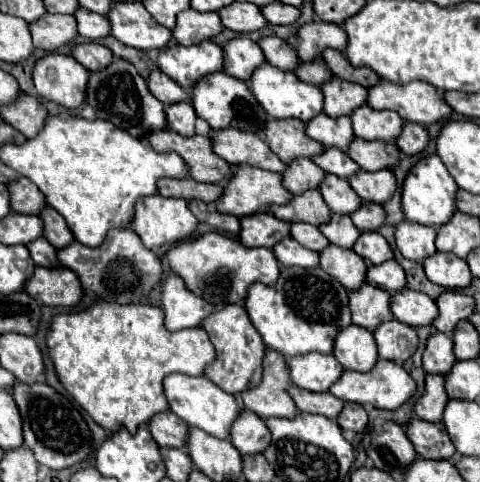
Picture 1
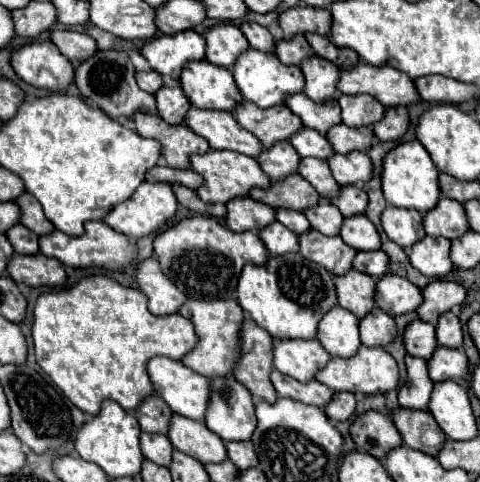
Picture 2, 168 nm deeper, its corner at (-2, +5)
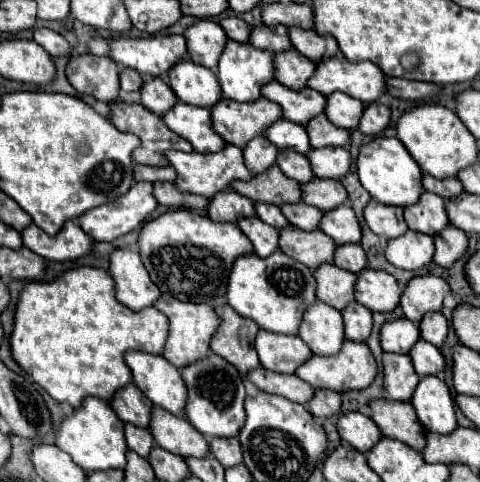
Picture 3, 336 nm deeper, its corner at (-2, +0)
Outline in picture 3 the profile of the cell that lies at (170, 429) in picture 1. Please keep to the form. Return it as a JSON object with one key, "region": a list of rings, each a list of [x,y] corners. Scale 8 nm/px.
{"region":[[[126,384],[124,388],[116,390],[116,394],[110,400],[110,406],[122,422],[130,422],[134,426],[148,428],[152,402],[134,384]]]}

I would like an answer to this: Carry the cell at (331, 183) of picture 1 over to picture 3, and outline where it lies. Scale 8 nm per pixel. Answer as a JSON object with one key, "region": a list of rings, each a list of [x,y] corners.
{"region":[[[278,150],[278,158],[276,158],[276,164],[280,166],[280,170],[296,180],[296,182],[308,182],[314,178],[312,170],[310,170],[310,162],[304,154],[294,154],[292,150]]]}

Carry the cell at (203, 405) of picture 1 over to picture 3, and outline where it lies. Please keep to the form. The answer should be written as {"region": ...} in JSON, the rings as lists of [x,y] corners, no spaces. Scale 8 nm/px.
{"region":[[[126,352],[124,354],[124,362],[128,362],[126,366],[132,372],[132,384],[138,386],[142,390],[142,394],[146,394],[146,398],[156,404],[162,406],[164,410],[172,412],[172,414],[182,414],[184,412],[184,404],[186,404],[186,386],[184,380],[178,372],[176,366],[170,366],[170,362],[166,362],[164,356],[158,354],[148,354],[148,352]]]}

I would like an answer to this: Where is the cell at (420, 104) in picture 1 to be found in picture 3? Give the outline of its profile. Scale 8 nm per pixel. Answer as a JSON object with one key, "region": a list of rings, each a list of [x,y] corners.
{"region":[[[338,54],[316,62],[314,76],[308,78],[306,86],[324,96],[338,90],[366,104],[386,94],[386,76],[372,62],[348,62]]]}

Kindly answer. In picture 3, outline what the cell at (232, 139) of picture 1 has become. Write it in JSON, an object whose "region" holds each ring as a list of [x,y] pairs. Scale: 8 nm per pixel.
{"region":[[[178,100],[166,114],[162,114],[162,120],[172,132],[186,138],[196,152],[216,152],[224,146],[224,140],[210,126],[208,108],[190,106]]]}

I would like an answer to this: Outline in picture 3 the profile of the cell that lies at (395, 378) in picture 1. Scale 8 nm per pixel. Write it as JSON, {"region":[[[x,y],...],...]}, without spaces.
{"region":[[[344,340],[342,350],[338,354],[332,354],[332,356],[312,354],[310,360],[306,360],[306,364],[298,366],[296,376],[302,378],[304,382],[308,382],[312,388],[330,388],[330,390],[336,390],[336,392],[362,390],[362,388],[370,386],[374,376],[376,376],[376,360],[374,360],[370,348],[364,342]]]}

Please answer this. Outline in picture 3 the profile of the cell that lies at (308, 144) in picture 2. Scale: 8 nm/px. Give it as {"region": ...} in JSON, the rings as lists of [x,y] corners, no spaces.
{"region":[[[284,118],[276,120],[270,128],[266,128],[264,138],[268,138],[280,150],[290,148],[290,150],[300,152],[300,154],[306,154],[310,150],[306,130],[294,122],[284,120]]]}

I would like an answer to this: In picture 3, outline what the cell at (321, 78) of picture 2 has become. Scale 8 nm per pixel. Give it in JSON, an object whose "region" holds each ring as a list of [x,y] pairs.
{"region":[[[294,48],[274,54],[274,76],[276,82],[290,88],[304,88],[306,80],[314,74],[314,62],[298,54]]]}

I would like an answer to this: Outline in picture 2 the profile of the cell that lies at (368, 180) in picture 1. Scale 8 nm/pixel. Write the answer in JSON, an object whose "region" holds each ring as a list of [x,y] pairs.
{"region":[[[352,151],[348,155],[334,155],[328,159],[334,179],[340,185],[358,185],[370,181],[374,173],[372,159],[362,151]]]}

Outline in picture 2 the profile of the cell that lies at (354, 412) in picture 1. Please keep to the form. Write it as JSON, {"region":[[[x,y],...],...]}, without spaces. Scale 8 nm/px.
{"region":[[[346,391],[334,393],[334,399],[326,405],[324,411],[332,423],[348,421],[356,413],[356,399],[352,393],[346,393]]]}

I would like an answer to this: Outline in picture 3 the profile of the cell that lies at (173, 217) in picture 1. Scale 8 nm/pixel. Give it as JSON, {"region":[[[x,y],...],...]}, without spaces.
{"region":[[[136,182],[122,198],[82,214],[78,224],[92,240],[114,242],[118,236],[138,228],[156,206],[158,202],[152,196],[152,184]]]}

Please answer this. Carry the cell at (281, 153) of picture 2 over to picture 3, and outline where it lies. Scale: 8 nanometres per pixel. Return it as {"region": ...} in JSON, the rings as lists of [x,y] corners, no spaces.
{"region":[[[264,136],[252,138],[246,146],[244,146],[244,164],[252,174],[260,174],[264,170],[268,170],[274,162],[276,162],[276,152],[278,148],[274,148]]]}

